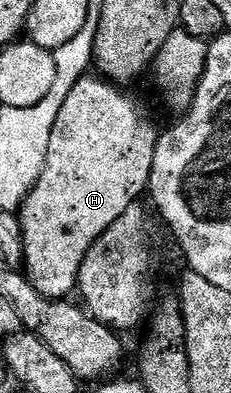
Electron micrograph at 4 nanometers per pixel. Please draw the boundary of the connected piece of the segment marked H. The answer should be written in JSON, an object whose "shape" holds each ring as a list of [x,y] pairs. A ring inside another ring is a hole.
{"shape":[[[94,74],[82,76],[80,82],[76,82],[76,86],[72,86],[72,90],[68,90],[68,98],[64,98],[64,106],[60,106],[60,114],[56,114],[56,122],[52,126],[52,138],[48,142],[48,154],[42,176],[36,182],[34,189],[26,195],[26,201],[22,203],[20,219],[24,238],[24,275],[30,279],[34,289],[47,300],[65,300],[71,295],[69,292],[73,293],[77,289],[80,266],[84,262],[84,254],[88,254],[92,242],[96,242],[96,238],[100,238],[100,234],[104,234],[104,230],[108,230],[108,226],[112,226],[112,222],[116,222],[116,218],[120,218],[120,214],[124,214],[124,210],[128,210],[128,206],[139,203],[150,187],[152,162],[156,154],[160,132],[159,129],[154,129],[154,124],[146,117],[145,110],[138,108],[137,102],[122,92],[125,91],[119,85],[112,84],[109,79],[99,78]]]}

